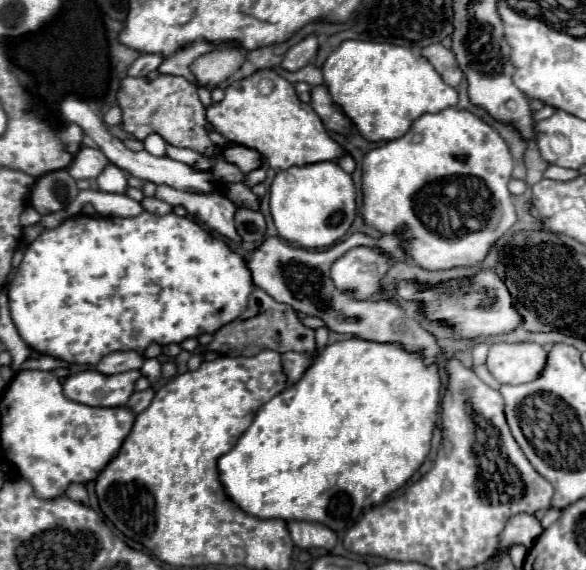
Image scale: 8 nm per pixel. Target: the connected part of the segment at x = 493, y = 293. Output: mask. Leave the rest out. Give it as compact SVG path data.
M482 269L472 279L458 279L440 283L438 287L418 291L414 283L402 281L396 289L396 295L404 301L424 301L426 303L426 317L430 321L448 321L458 335L462 337L480 337L480 335L500 335L506 331L516 329L522 319L512 307L510 293L506 285L496 277L496 273Z

